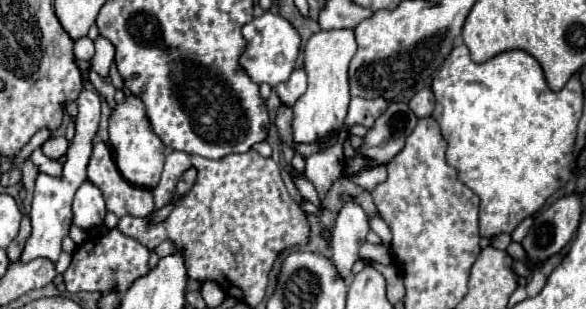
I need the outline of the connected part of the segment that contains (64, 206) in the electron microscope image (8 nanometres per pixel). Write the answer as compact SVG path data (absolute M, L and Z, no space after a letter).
M82 90L78 100L78 116L76 116L76 134L68 144L68 154L66 162L62 166L62 176L54 178L48 174L40 174L36 180L36 190L34 190L34 200L32 200L32 210L30 210L30 220L32 220L32 234L26 242L24 254L20 260L28 262L34 258L50 258L52 262L58 260L58 254L62 252L62 238L68 236L68 230L72 226L72 198L80 184L86 180L86 166L92 154L92 144L94 136L98 130L100 122L100 98L92 90Z

